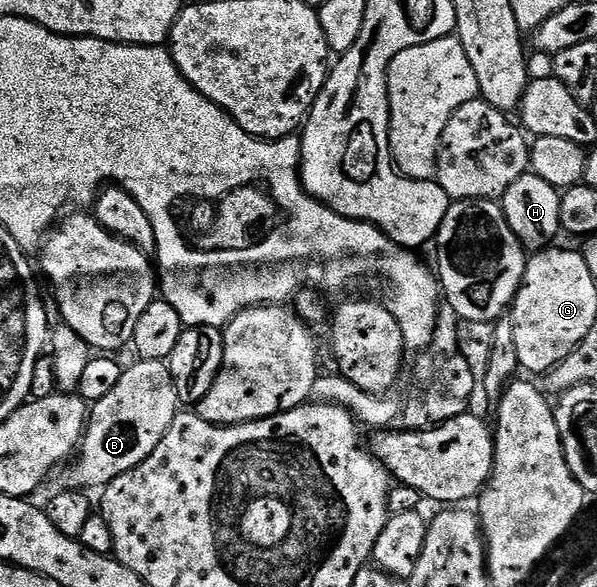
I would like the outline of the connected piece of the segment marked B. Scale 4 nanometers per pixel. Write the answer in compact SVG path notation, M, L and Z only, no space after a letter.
M136 361L132 368L124 370L111 393L91 404L84 438L80 440L78 454L71 460L67 486L72 489L107 487L114 477L122 477L122 473L134 469L154 453L177 413L178 400L167 362Z

